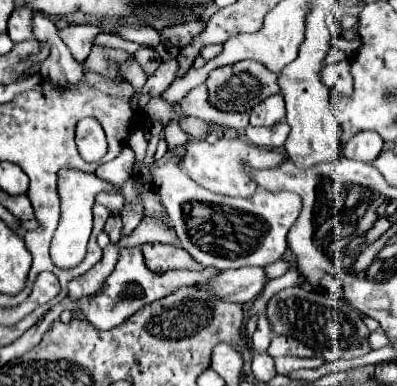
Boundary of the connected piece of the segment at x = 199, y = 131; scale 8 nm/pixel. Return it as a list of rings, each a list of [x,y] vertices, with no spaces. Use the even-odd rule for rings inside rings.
[[[193,116],[185,118],[185,120],[181,122],[181,126],[183,126],[183,130],[189,132],[193,138],[203,138],[203,136],[207,134],[207,130],[209,130],[209,124],[207,124],[207,122],[203,122],[203,120],[199,120],[199,118],[193,118]]]

